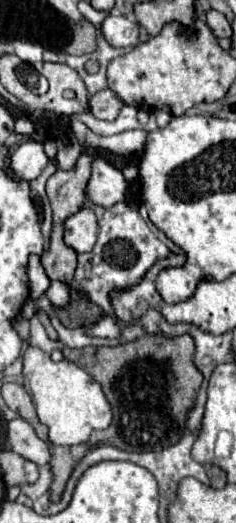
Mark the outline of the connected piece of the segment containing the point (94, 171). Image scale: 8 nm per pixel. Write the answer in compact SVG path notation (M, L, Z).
M93 156L93 168L91 168L91 178L85 188L85 196L95 204L109 208L125 198L127 182L123 174L107 164L101 156Z

